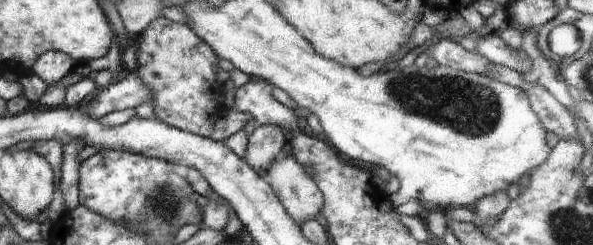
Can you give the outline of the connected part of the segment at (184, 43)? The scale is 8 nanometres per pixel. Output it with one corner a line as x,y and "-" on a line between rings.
160,16
143,30
142,41
136,55
138,58
136,74
149,88
155,117
171,127
191,131
201,137
210,137
216,121
227,111
223,103
227,85
222,85
216,79
216,65
220,58
212,48
198,38
198,35
188,25

